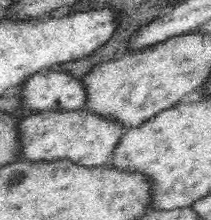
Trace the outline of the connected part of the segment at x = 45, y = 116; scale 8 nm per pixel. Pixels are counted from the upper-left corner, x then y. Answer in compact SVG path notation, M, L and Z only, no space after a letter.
M84 109L34 112L18 122L21 149L16 160L36 162L70 159L82 166L108 165L126 131L118 120L91 114Z

